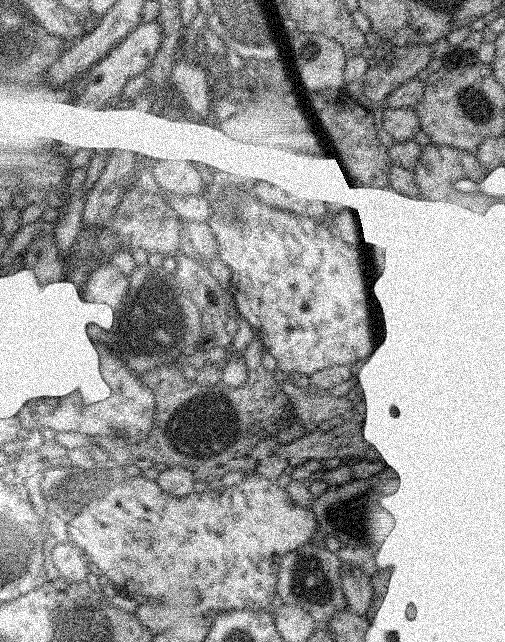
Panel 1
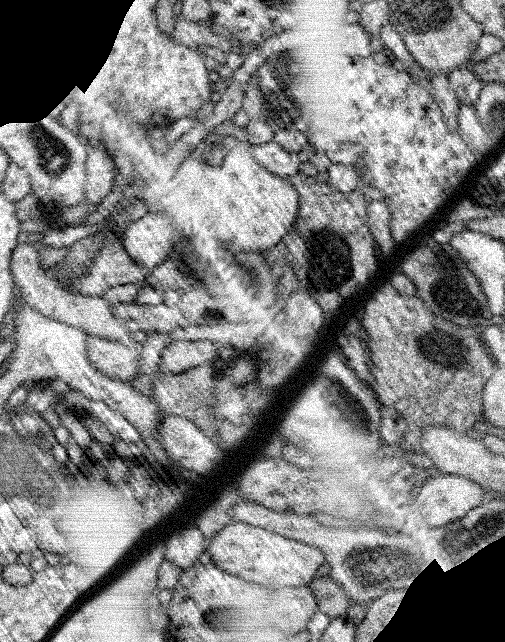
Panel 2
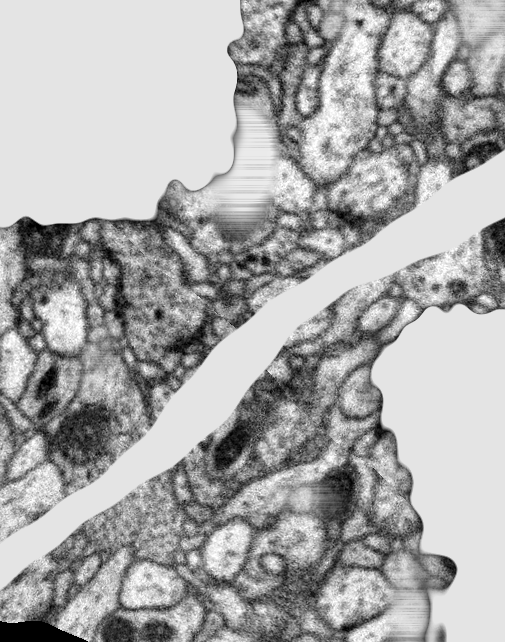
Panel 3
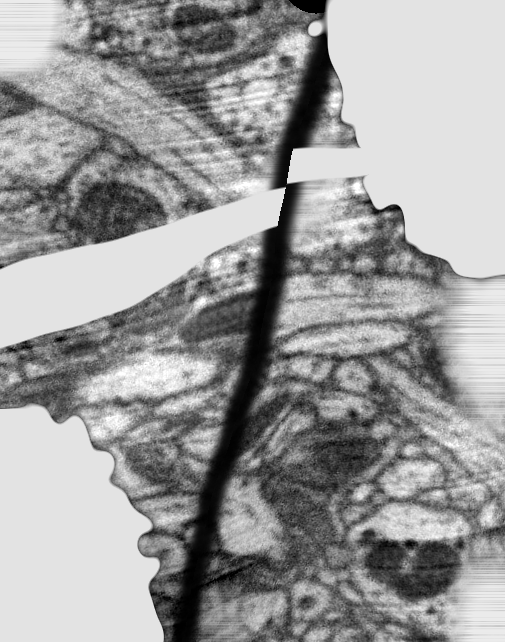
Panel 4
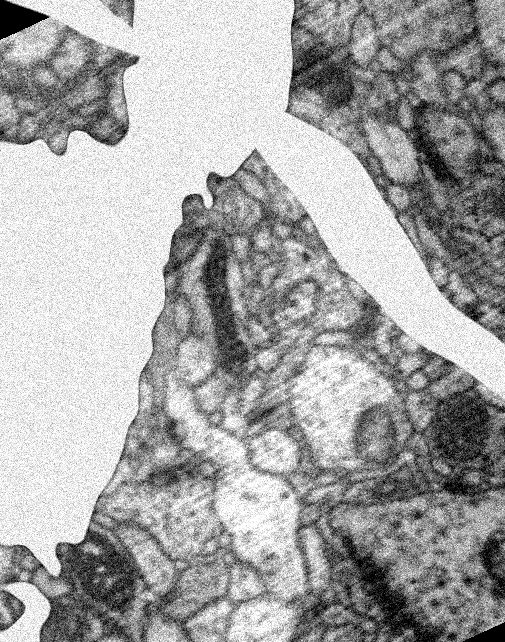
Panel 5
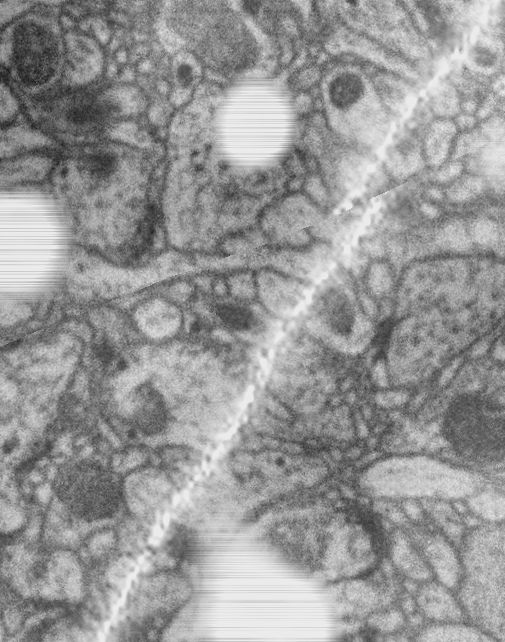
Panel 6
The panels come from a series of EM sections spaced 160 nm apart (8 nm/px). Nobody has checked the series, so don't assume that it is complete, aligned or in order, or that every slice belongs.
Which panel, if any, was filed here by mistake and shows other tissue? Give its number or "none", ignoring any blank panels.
4

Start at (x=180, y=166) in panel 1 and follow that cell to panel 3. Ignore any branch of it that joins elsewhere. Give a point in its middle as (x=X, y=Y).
(x=379, y=313)

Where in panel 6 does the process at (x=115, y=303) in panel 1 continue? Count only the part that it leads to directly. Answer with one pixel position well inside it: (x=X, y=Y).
(x=159, y=320)

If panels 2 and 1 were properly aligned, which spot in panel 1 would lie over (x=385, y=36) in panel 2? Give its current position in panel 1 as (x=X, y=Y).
(x=101, y=597)

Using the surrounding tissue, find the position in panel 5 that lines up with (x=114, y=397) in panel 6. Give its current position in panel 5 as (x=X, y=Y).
(x=371, y=442)

